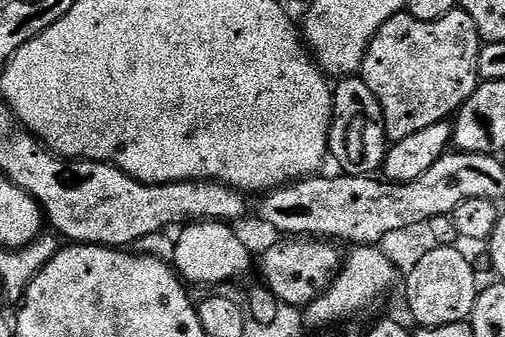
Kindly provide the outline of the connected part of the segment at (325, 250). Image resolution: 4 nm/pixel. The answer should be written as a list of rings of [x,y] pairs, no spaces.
[[[282,239],[262,257],[262,277],[278,302],[284,305],[309,307],[321,297],[338,277],[344,264],[344,253],[337,244],[326,239]]]

